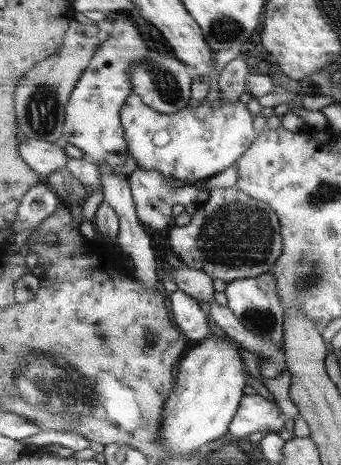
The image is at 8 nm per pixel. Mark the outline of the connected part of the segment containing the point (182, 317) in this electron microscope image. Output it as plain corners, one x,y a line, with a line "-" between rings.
176,290
168,294
171,302
171,312
174,313
178,327
186,337
200,343
211,337
212,325
208,313
204,311
203,304
193,299
188,293

